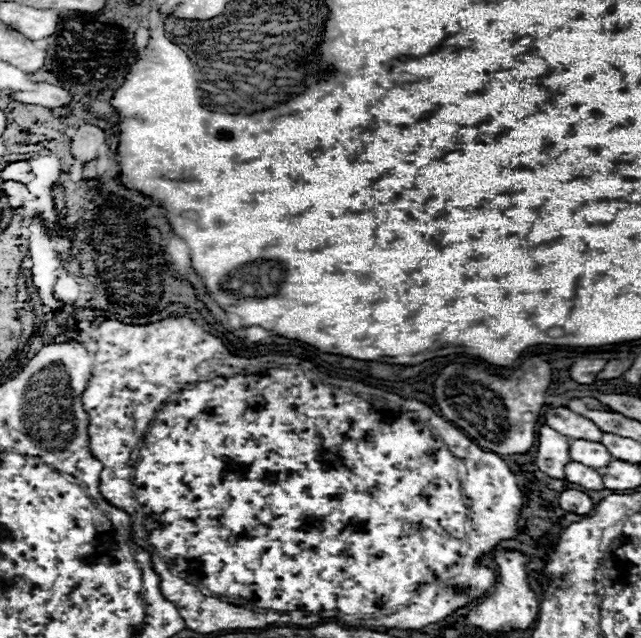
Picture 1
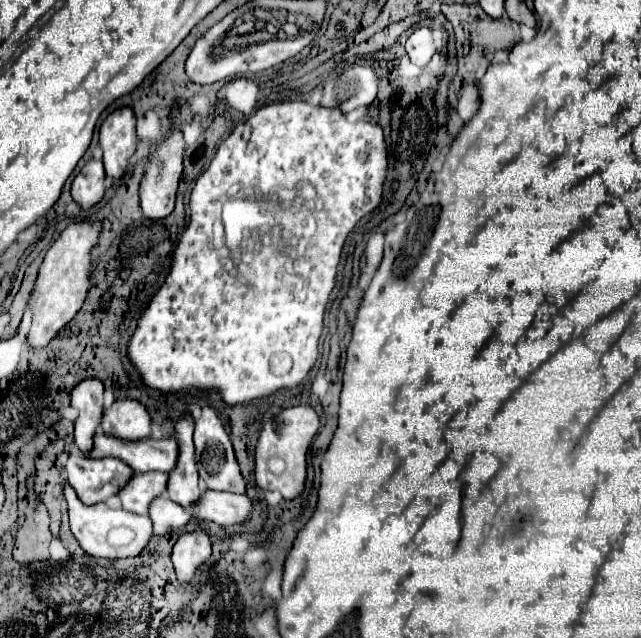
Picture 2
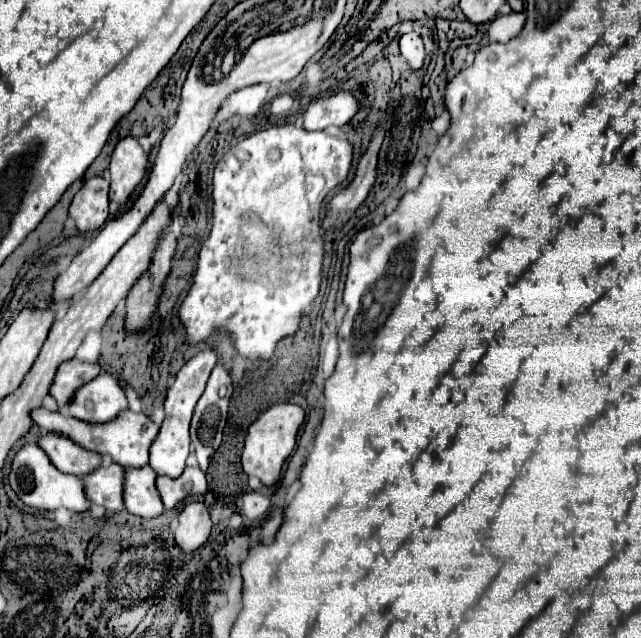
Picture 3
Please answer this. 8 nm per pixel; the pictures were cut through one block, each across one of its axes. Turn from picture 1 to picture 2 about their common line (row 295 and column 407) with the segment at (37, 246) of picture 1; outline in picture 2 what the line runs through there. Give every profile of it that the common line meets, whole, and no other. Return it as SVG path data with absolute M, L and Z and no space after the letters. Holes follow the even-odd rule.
M416 28L410 38L406 40L406 52L410 56L410 60L424 68L430 58L434 56L434 46L432 46L432 36L430 36L430 28Z

